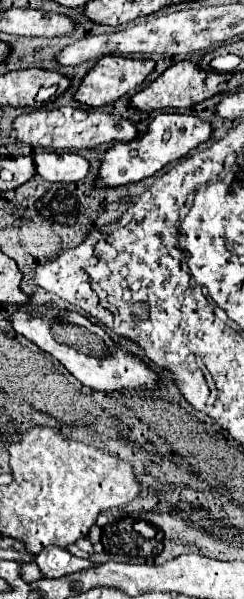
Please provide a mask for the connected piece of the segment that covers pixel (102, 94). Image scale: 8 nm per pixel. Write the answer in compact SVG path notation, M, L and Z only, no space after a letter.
M116 55L102 57L86 73L80 87L74 93L74 99L88 107L114 103L128 91L136 89L152 71L152 59L124 59Z

